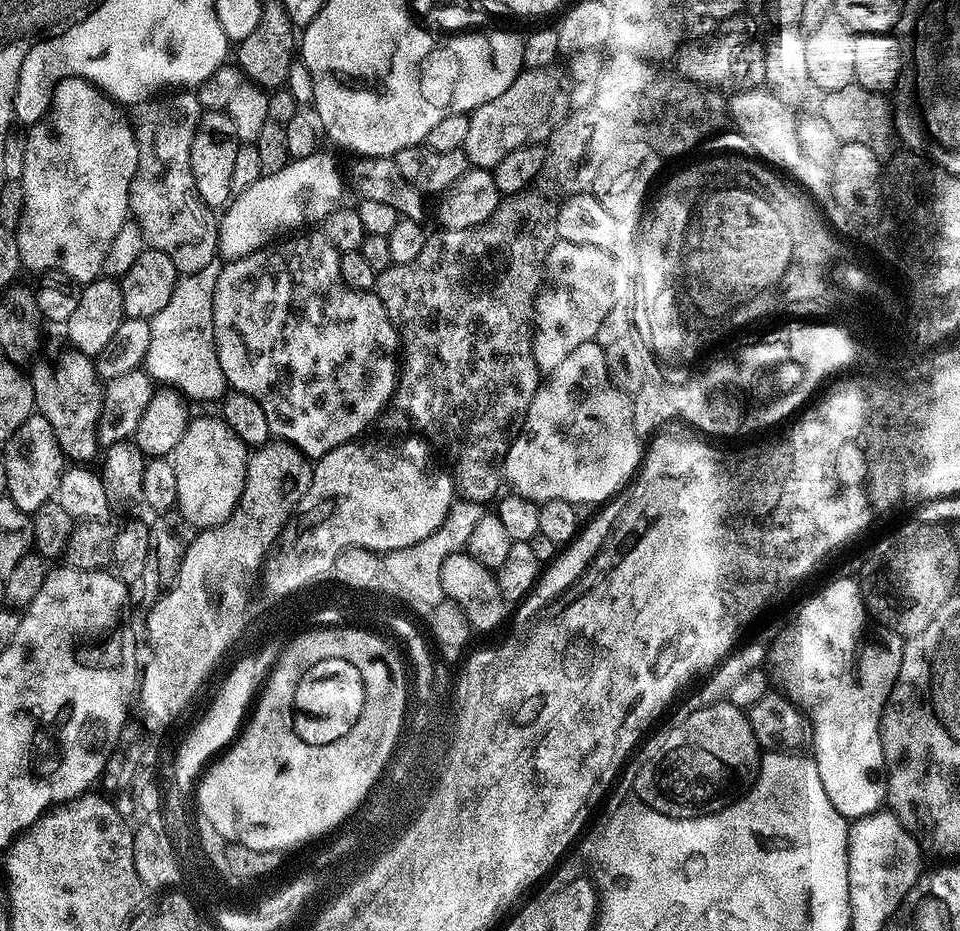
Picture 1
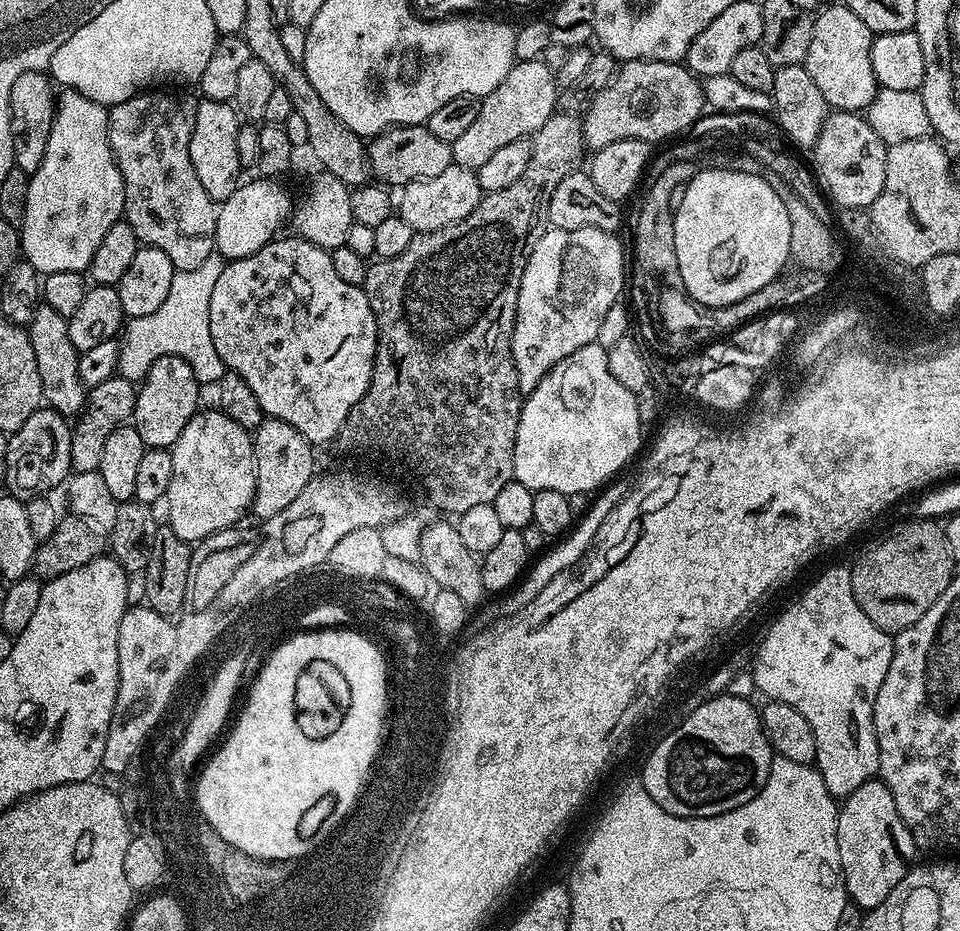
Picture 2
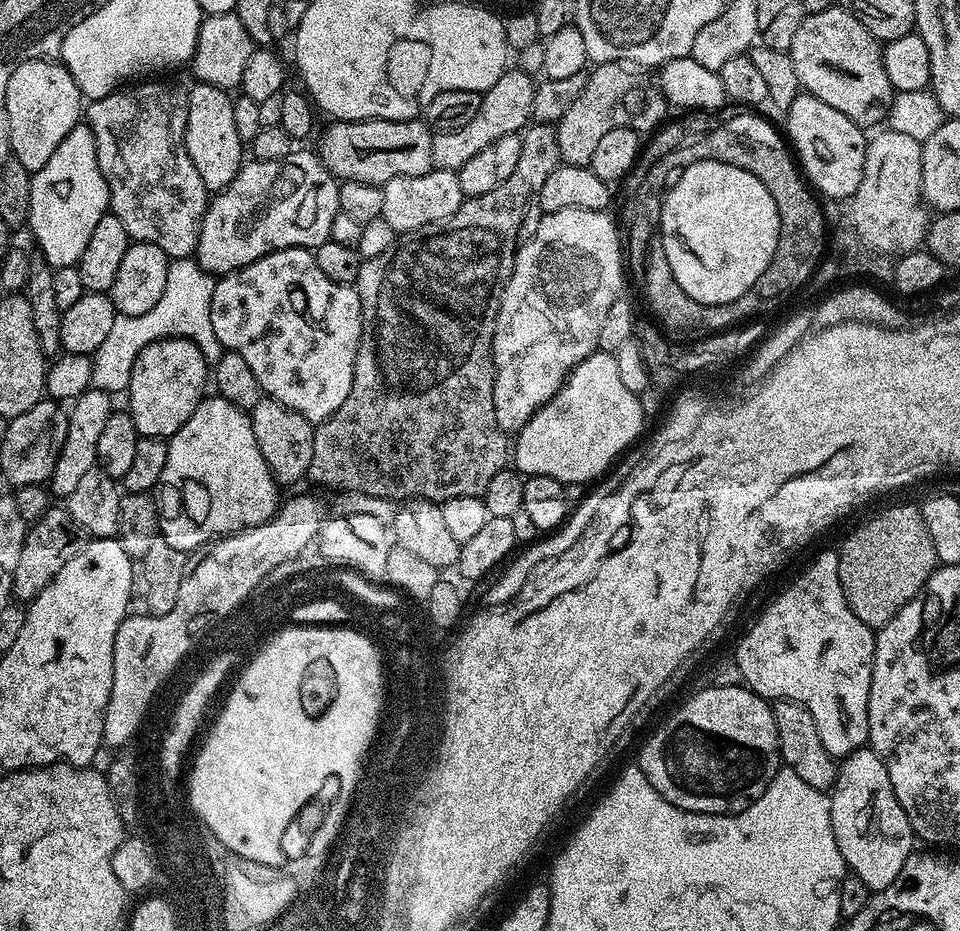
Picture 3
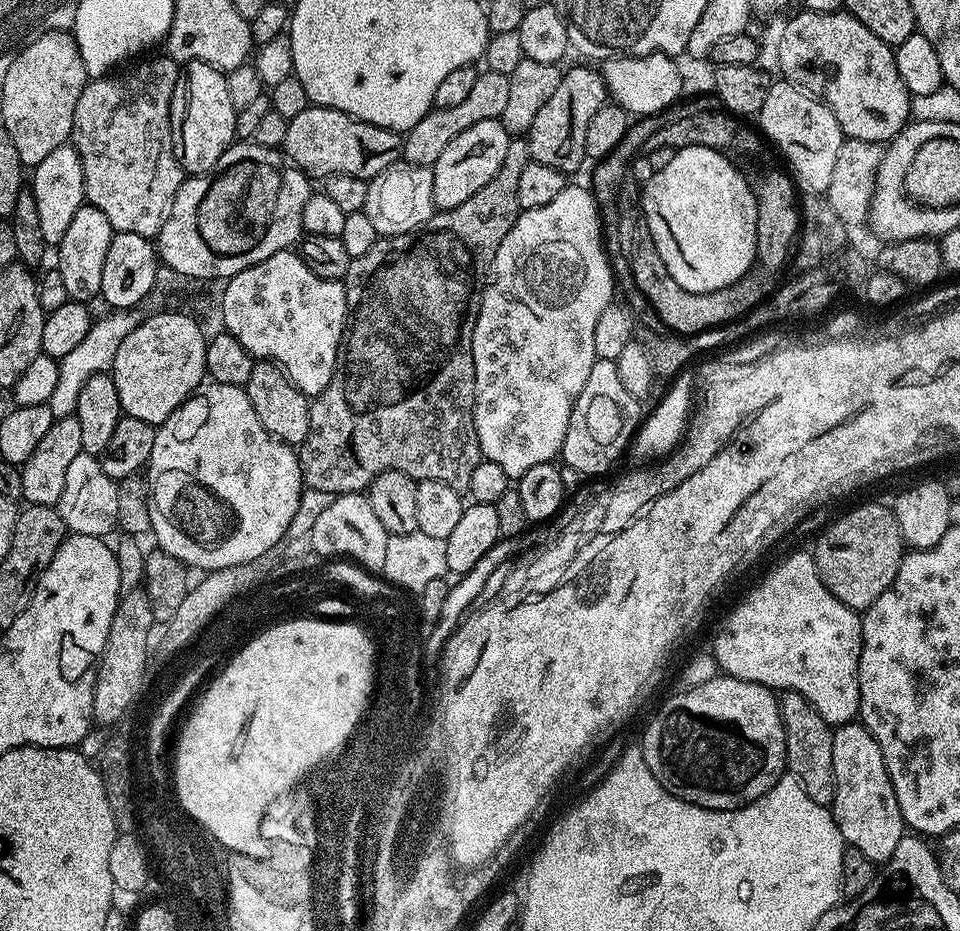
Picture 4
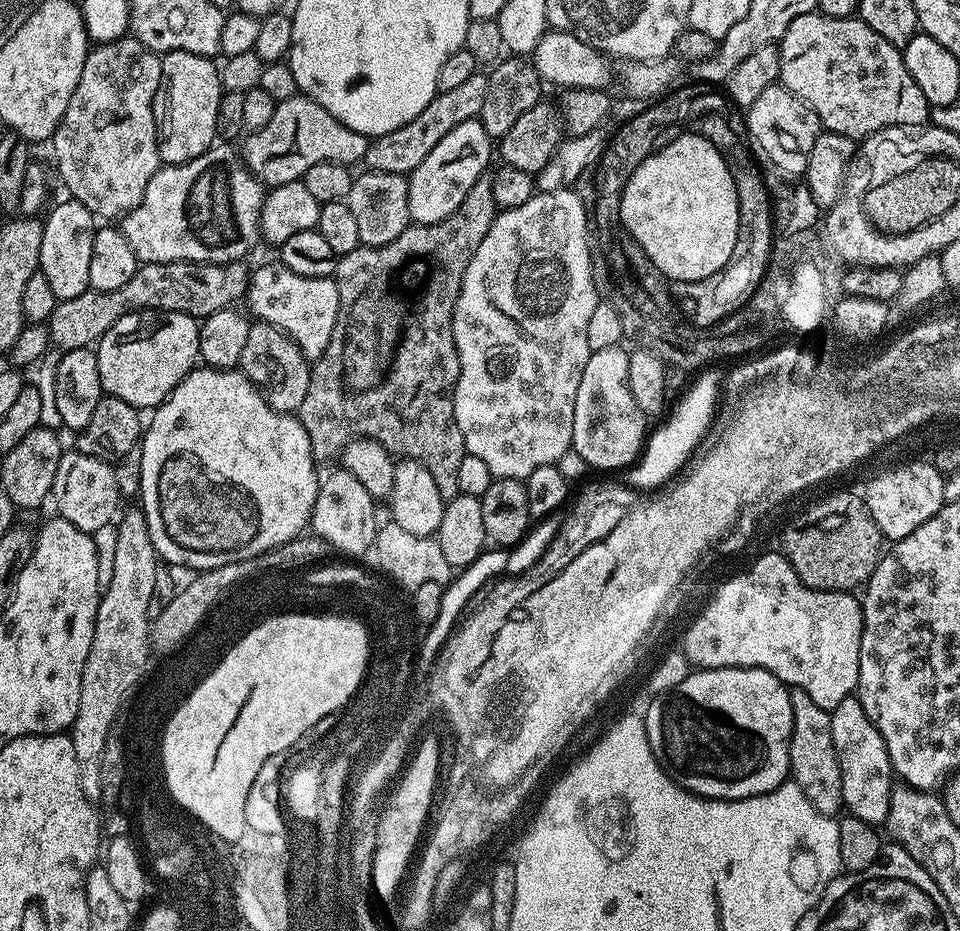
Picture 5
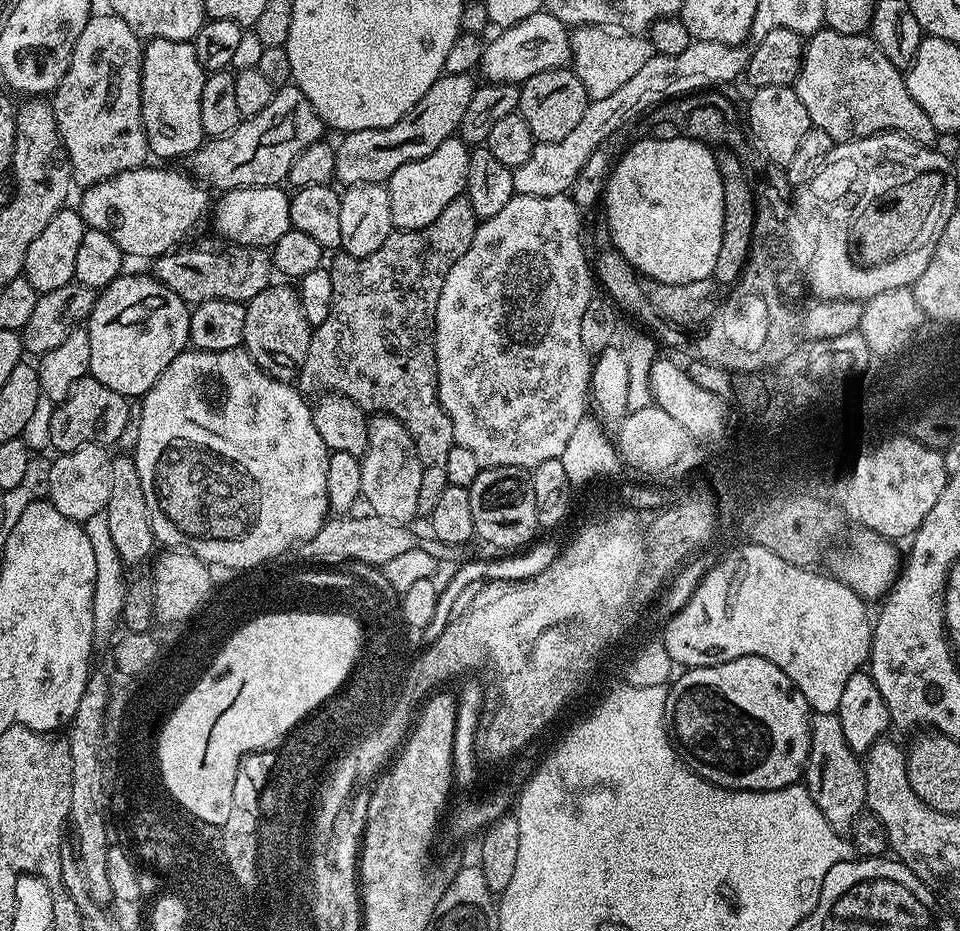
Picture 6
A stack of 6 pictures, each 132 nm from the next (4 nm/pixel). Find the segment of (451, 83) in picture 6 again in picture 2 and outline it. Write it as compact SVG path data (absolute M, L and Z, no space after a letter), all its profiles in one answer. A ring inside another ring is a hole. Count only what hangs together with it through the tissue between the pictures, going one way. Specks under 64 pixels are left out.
M542 59L513 63L503 82L480 100L480 113L478 118L474 118L474 126L468 127L457 140L451 141L453 165L473 170L481 168L501 146L531 138L540 129L542 122L546 122L546 118L550 118L553 112L557 111L557 93L556 74L544 64Z

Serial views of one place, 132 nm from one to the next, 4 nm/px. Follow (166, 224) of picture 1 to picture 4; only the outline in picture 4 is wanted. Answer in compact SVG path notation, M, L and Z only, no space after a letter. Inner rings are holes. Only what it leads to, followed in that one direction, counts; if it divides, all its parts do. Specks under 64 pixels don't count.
M167 54L135 64L125 67L122 76L117 79L105 81L98 77L88 80L74 107L70 143L82 162L85 201L106 214L113 233L125 232L156 238L159 237L174 198L186 179L176 151L174 112L172 116L172 95L175 92L177 95L182 72Z

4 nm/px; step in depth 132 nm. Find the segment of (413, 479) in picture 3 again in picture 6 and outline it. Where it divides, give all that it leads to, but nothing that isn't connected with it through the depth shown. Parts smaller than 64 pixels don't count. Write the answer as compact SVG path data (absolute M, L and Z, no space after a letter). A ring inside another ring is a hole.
M463 195L454 198L454 202L450 202L450 206L446 206L446 210L442 210L442 214L438 214L438 218L434 218L434 222L430 222L430 226L415 228L409 232L394 230L386 238L386 242L382 242L382 246L378 246L378 250L374 250L374 254L366 254L365 256L336 254L340 256L334 257L332 264L330 260L330 282L332 283L330 314L326 318L326 322L313 327L308 357L298 377L299 387L305 393L316 392L315 394L345 396L354 401L359 408L364 409L365 413L383 414L392 416L396 420L401 420L406 426L406 430L412 436L412 441L416 443L418 458L422 462L420 512L424 514L432 513L434 506L438 506L438 498L442 498L442 490L448 488L446 462L450 458L450 450L453 444L456 443L454 426L450 422L446 410L441 406L440 395L438 394L438 374L436 373L436 311L438 310L438 298L442 294L442 282L446 282L446 274L450 274L450 266L454 266L454 262L458 262L458 258L462 258L462 254L466 254L466 250L470 250L470 242L474 242L477 223L478 217L470 206L467 195Z

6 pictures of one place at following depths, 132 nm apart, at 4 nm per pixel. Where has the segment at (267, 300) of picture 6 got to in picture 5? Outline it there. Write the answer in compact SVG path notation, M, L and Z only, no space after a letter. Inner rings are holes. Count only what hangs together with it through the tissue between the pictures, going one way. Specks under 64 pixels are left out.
M253 323L238 368L263 392L264 400L274 411L299 413L310 390L312 369L300 347L285 332L269 324Z

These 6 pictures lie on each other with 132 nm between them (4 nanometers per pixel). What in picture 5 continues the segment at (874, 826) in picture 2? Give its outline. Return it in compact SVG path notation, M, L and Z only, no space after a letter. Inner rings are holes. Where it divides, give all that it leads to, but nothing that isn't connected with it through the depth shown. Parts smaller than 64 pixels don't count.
M855 695L838 702L831 713L830 730L834 734L834 750L842 770L844 808L868 824L883 825L888 819L890 794L894 787L894 773L886 742Z

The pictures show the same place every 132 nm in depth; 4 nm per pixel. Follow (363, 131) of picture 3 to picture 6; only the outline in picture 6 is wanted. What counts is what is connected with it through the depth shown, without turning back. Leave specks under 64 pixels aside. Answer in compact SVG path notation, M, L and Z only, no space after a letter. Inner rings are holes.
M289 82L273 91L270 106L266 106L262 114L241 119L230 134L205 139L197 152L187 157L186 164L191 175L213 189L280 186L287 181L294 158L298 158L306 146L321 143L325 139L324 131L324 119L310 106L306 94Z

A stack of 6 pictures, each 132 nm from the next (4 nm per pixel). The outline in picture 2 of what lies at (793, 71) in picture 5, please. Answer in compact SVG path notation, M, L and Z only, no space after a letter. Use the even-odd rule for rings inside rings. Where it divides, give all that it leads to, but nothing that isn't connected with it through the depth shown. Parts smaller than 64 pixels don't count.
M844 2L830 5L821 16L813 19L810 50L803 65L810 78L814 78L814 86L822 90L822 98L826 98L829 109L860 114L872 105L878 91L872 65L873 39L874 34L866 22Z

